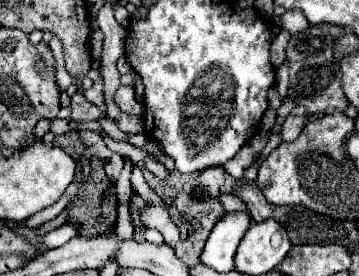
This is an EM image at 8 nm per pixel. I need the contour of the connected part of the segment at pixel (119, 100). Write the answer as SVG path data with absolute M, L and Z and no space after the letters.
M121 85L121 87L117 89L117 93L115 93L115 103L117 103L117 107L119 107L121 111L127 111L127 113L137 115L137 117L143 115L143 105L135 101L135 91L133 91L133 87L129 87L129 85Z

